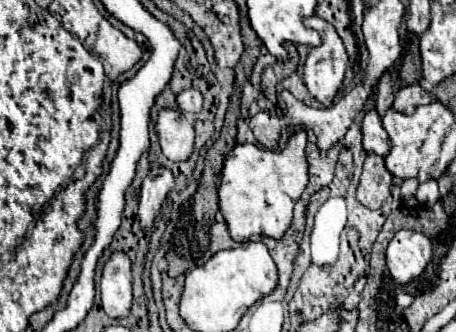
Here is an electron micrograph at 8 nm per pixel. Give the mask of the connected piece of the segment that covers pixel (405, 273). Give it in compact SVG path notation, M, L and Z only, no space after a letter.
M400 230L388 244L386 264L398 284L416 280L432 258L430 240L416 230Z

